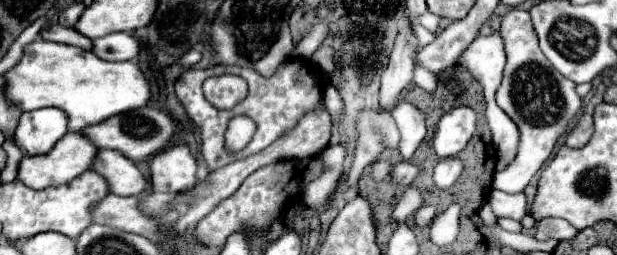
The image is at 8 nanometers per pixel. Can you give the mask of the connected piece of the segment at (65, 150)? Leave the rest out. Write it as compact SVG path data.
M66 132L56 142L56 148L52 148L52 152L44 156L24 156L18 164L18 180L22 184L28 184L34 190L42 190L54 184L66 184L88 170L94 154L96 154L96 148L80 132Z

